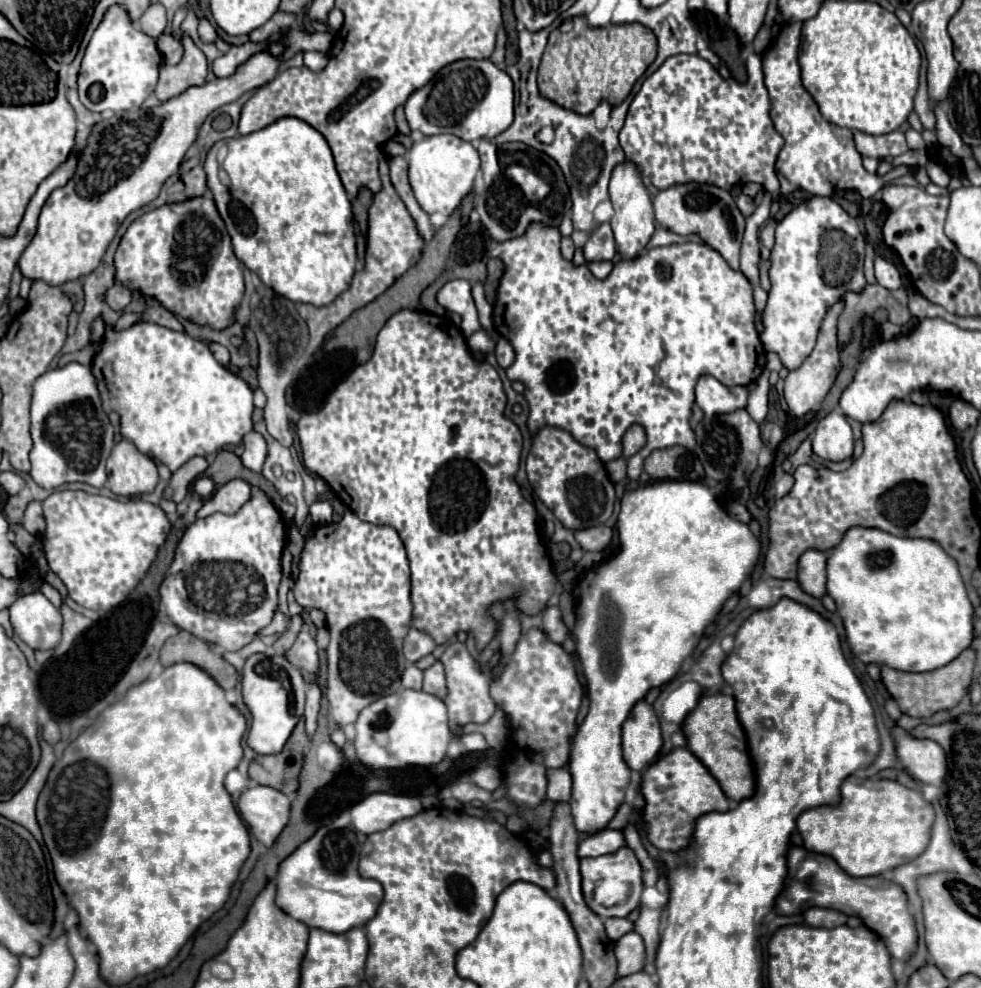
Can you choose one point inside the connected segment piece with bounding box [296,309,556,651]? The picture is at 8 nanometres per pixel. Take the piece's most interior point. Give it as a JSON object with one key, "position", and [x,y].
{"position":[429,453]}

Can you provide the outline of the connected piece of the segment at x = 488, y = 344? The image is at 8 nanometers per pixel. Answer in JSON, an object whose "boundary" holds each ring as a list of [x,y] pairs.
{"boundary":[[[476,331],[476,333],[472,333],[472,335],[468,337],[468,345],[470,345],[472,351],[482,351],[482,353],[494,351],[496,337],[492,339],[492,337],[486,335],[486,331]]]}

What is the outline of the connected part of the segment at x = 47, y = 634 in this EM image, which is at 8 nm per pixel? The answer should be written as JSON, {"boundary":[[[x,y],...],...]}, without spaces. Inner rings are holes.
{"boundary":[[[22,595],[10,605],[10,623],[14,633],[34,651],[54,649],[62,641],[62,615],[42,595]]]}

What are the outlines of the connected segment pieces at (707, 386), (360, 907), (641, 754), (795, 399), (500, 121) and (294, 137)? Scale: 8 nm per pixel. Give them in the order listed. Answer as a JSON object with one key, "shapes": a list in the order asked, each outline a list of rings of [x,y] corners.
{"shapes":[[[[702,375],[696,383],[696,405],[706,415],[722,415],[744,409],[748,401],[748,389],[740,387],[740,393],[732,393],[726,385],[710,375]]],[[[324,825],[282,861],[276,877],[276,905],[296,921],[330,933],[364,927],[378,911],[384,893],[378,881],[360,877],[358,851],[356,833],[350,827],[332,829]]],[[[644,699],[634,705],[630,717],[622,725],[624,761],[632,771],[644,771],[660,753],[662,733],[658,717]]],[[[838,301],[826,315],[820,335],[818,335],[818,343],[814,347],[814,351],[808,355],[808,359],[794,371],[788,373],[788,377],[784,379],[784,399],[788,403],[788,409],[794,417],[802,417],[808,411],[814,409],[814,405],[820,405],[824,401],[824,397],[828,395],[838,371],[840,371],[840,353],[838,353],[838,343],[836,343],[836,323],[838,323],[838,313],[842,311],[844,301]]],[[[462,59],[462,61],[450,63],[444,69],[440,69],[428,85],[424,85],[422,89],[410,95],[410,99],[406,101],[406,119],[412,131],[420,131],[424,135],[452,133],[452,135],[462,137],[464,141],[474,141],[482,137],[494,139],[498,133],[506,131],[512,123],[512,117],[514,117],[512,101],[514,101],[514,87],[512,87],[512,79],[508,77],[508,73],[500,71],[488,59],[482,59],[482,61]]],[[[284,117],[246,137],[218,141],[206,157],[208,187],[232,237],[236,257],[278,295],[314,307],[330,305],[350,287],[356,271],[352,205],[334,167],[326,139],[308,123]]]]}

